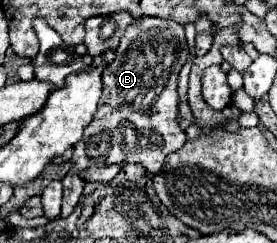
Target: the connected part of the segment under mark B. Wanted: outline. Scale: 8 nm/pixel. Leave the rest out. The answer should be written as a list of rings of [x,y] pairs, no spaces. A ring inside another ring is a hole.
[[[138,17],[138,19],[134,19],[134,23],[130,23],[130,25],[126,27],[124,37],[120,39],[120,45],[118,45],[118,49],[116,49],[114,61],[112,61],[110,65],[106,65],[106,69],[104,69],[104,79],[102,79],[102,83],[104,83],[104,93],[102,93],[102,97],[100,97],[100,109],[96,111],[92,123],[84,129],[84,139],[82,139],[80,143],[76,143],[74,149],[72,149],[72,151],[74,151],[74,153],[72,153],[72,159],[70,159],[72,169],[70,169],[70,171],[64,175],[64,179],[62,179],[62,183],[64,183],[64,201],[62,201],[62,213],[60,213],[60,217],[70,215],[72,209],[76,207],[78,197],[80,197],[82,187],[84,187],[84,179],[80,177],[80,173],[82,173],[84,169],[88,169],[88,167],[92,167],[92,165],[102,167],[102,165],[112,165],[112,163],[118,163],[118,165],[126,165],[126,163],[142,163],[142,165],[148,169],[148,173],[156,173],[156,171],[160,171],[160,167],[162,167],[162,163],[164,163],[164,157],[166,157],[168,153],[178,151],[178,149],[184,147],[186,135],[184,135],[184,131],[178,127],[178,121],[176,121],[176,111],[178,111],[178,91],[176,91],[176,87],[178,87],[178,73],[180,73],[180,69],[182,69],[186,57],[188,57],[188,43],[186,43],[186,37],[184,37],[184,29],[182,29],[182,25],[176,23],[174,19]]]

